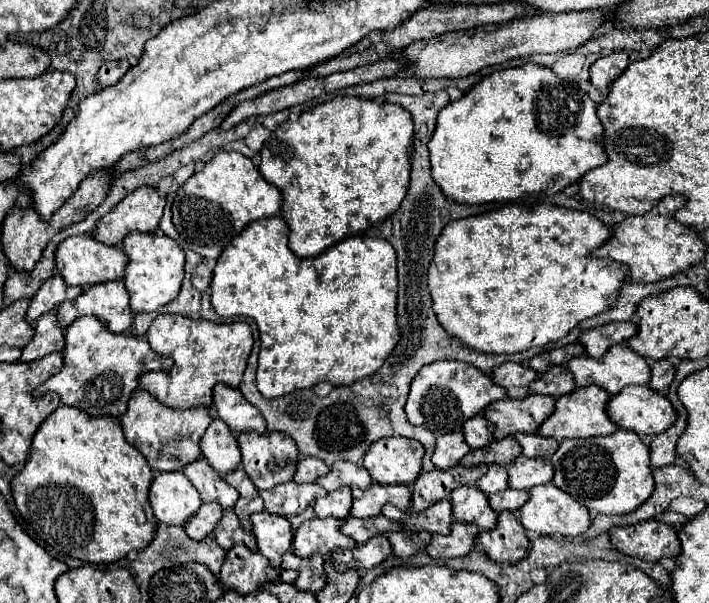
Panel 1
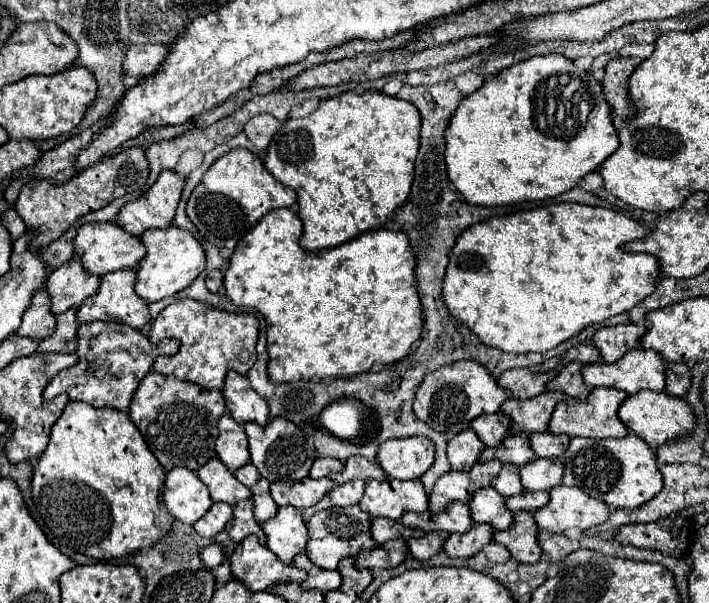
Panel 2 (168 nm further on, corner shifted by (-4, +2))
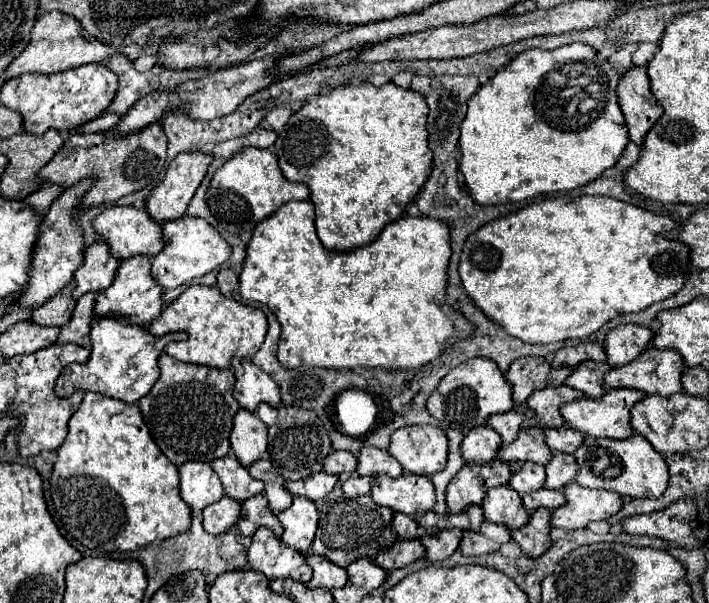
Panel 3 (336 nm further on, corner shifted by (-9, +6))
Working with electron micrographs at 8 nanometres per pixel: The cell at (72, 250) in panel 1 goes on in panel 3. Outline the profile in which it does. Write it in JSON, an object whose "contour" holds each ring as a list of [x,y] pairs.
{"contour":[[[114,206],[108,210],[102,210],[102,214],[94,220],[94,230],[100,236],[102,242],[110,246],[110,254],[118,260],[126,260],[130,256],[154,256],[162,250],[162,232],[160,224],[154,222],[144,208],[132,208],[132,206]]]}

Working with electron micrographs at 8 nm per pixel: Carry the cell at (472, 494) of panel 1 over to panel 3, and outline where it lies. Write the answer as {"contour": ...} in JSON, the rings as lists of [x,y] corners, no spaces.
{"contour":[[[500,486],[492,488],[492,492],[486,492],[482,500],[482,510],[488,522],[504,524],[510,528],[520,528],[528,520],[528,512],[522,508],[518,492],[510,486]]]}

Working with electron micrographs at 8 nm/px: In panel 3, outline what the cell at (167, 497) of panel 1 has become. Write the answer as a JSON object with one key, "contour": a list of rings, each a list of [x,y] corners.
{"contour":[[[184,462],[180,466],[180,496],[192,512],[200,512],[218,502],[224,496],[224,490],[210,464]]]}

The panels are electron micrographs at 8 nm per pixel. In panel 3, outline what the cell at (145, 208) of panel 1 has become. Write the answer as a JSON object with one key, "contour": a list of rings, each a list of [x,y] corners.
{"contour":[[[184,152],[184,154],[176,156],[176,158],[170,162],[170,166],[168,166],[162,184],[158,184],[158,186],[150,192],[150,196],[148,196],[148,200],[146,200],[146,210],[148,210],[148,214],[150,214],[158,224],[164,224],[164,222],[168,222],[168,220],[174,220],[174,218],[184,216],[184,212],[186,212],[186,208],[188,208],[188,204],[190,204],[190,198],[194,196],[196,188],[200,186],[202,178],[204,178],[204,174],[206,174],[206,170],[208,170],[208,166],[210,166],[210,162],[212,162],[212,156],[210,156],[210,154]]]}

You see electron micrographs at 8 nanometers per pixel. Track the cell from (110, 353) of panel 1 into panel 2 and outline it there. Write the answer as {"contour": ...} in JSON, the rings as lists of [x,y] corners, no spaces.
{"contour":[[[95,321],[81,324],[77,338],[79,338],[77,348],[79,362],[73,368],[61,370],[45,388],[43,398],[53,400],[55,396],[65,392],[69,394],[71,400],[81,400],[95,408],[109,406],[125,412],[141,378],[151,370],[155,362],[157,346],[149,342],[149,338],[143,336],[139,330],[115,322]]]}

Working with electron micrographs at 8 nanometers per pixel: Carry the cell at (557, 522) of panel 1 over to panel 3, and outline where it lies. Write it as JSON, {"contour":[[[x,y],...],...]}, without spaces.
{"contour":[[[576,482],[564,486],[566,504],[552,512],[552,526],[564,530],[586,528],[590,522],[606,520],[622,508],[622,496],[608,490],[582,488]]]}

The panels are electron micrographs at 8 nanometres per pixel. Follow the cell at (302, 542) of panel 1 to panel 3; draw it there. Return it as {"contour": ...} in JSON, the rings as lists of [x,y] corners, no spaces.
{"contour":[[[370,496],[358,498],[326,498],[320,506],[320,522],[318,532],[312,544],[314,554],[320,554],[334,562],[340,568],[346,568],[358,558],[376,558],[384,548],[388,548],[396,536],[390,530],[392,522],[392,508],[384,508],[372,504]]]}

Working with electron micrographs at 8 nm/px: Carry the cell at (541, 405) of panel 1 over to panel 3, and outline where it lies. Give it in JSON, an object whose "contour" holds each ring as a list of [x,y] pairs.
{"contour":[[[548,386],[542,390],[536,390],[528,400],[526,406],[534,412],[534,418],[538,420],[538,424],[542,424],[542,428],[558,428],[564,424],[562,416],[560,416],[560,406],[572,400],[582,398],[584,394],[580,390],[572,390],[568,386]]]}

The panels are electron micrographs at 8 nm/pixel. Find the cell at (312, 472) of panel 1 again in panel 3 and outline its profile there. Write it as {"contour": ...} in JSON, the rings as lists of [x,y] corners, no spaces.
{"contour":[[[330,452],[324,460],[324,472],[328,474],[342,474],[356,470],[356,456],[352,452]]]}

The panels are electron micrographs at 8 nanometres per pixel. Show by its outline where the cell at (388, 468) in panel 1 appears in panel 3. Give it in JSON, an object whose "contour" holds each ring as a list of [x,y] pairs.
{"contour":[[[404,426],[396,430],[390,436],[390,446],[388,452],[400,462],[402,470],[408,474],[422,474],[422,476],[432,476],[434,472],[442,470],[446,466],[446,454],[448,454],[448,440],[446,434],[436,428],[436,426]]]}

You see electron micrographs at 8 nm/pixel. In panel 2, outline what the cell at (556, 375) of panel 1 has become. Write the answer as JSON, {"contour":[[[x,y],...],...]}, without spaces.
{"contour":[[[571,362],[571,364],[563,366],[561,372],[557,374],[557,378],[553,378],[551,382],[547,382],[547,390],[563,390],[567,396],[585,400],[589,396],[589,390],[583,384],[581,368],[583,366],[579,362]]]}

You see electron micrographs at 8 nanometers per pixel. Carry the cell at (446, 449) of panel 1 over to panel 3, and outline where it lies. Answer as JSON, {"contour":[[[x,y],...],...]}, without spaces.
{"contour":[[[488,426],[472,428],[462,440],[462,456],[468,464],[486,464],[496,456],[502,438]]]}

